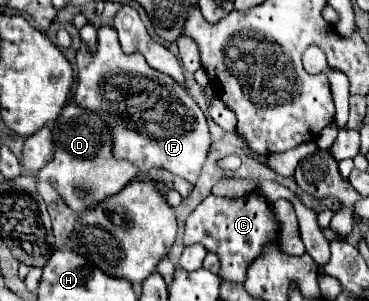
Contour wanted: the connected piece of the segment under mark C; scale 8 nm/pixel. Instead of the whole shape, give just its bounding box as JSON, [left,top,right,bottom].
[184,193,278,283]

